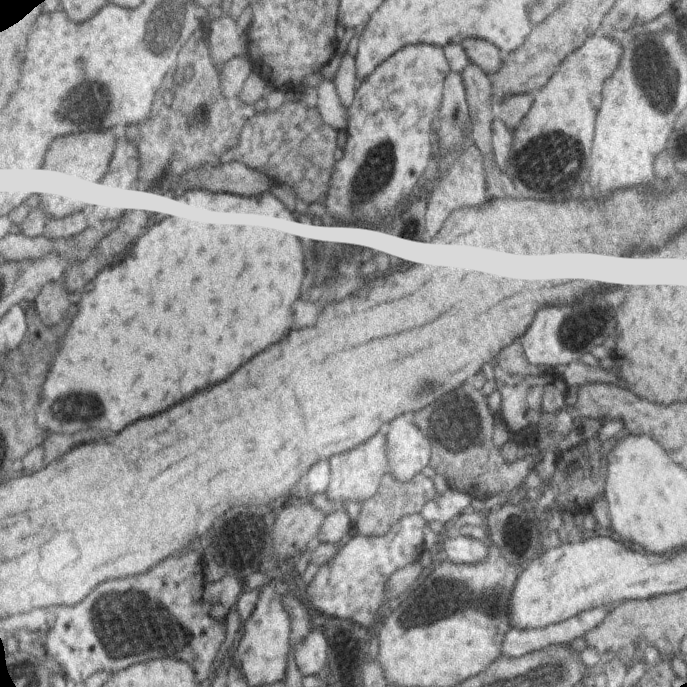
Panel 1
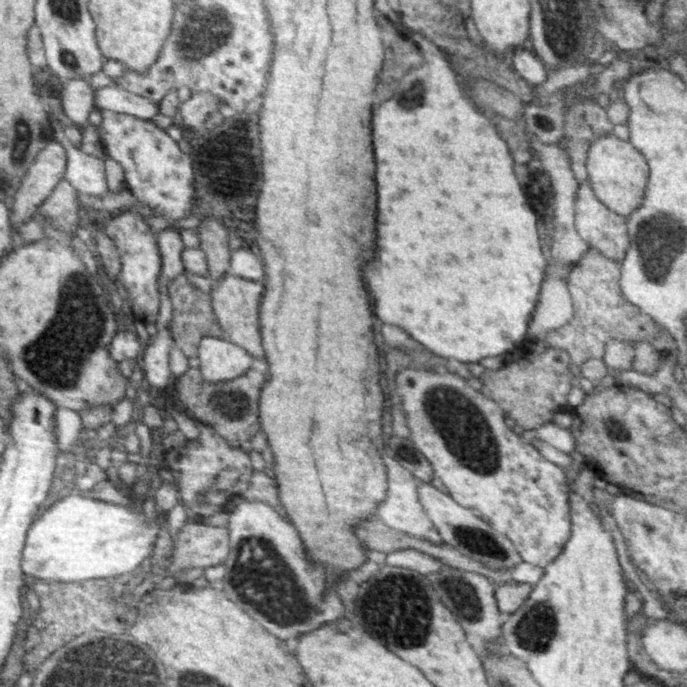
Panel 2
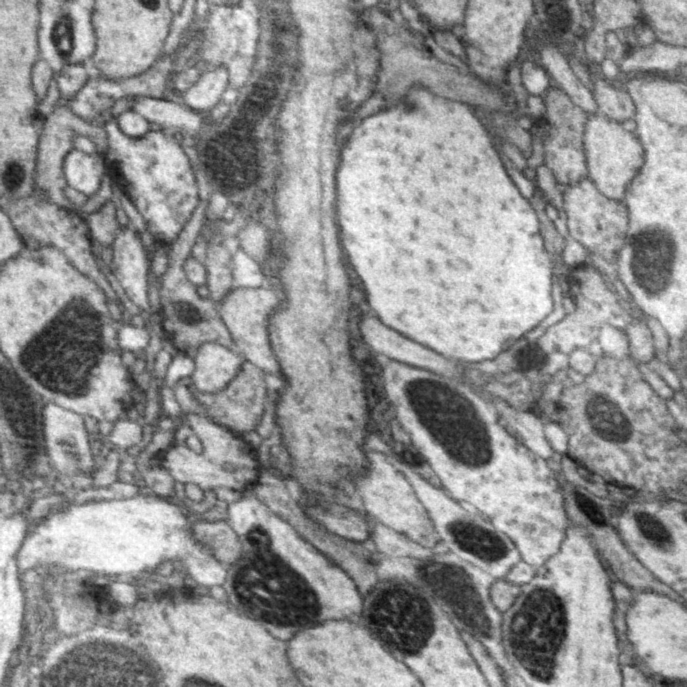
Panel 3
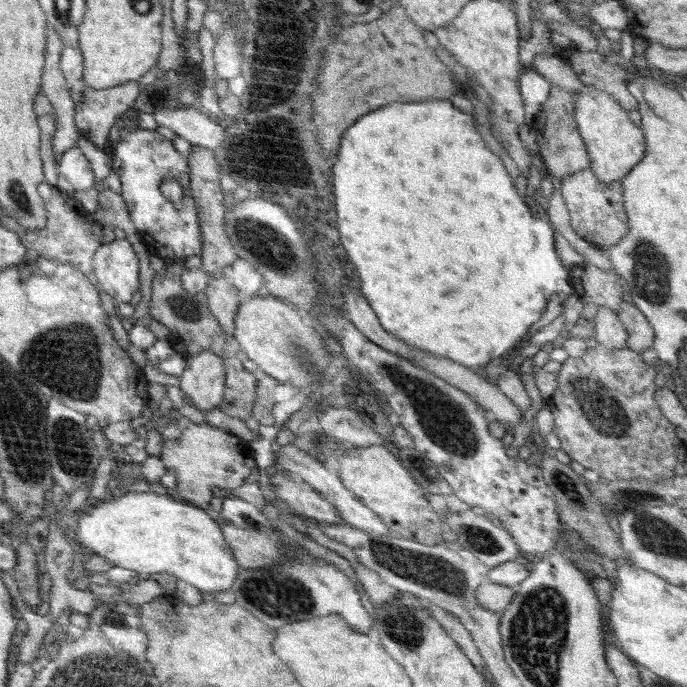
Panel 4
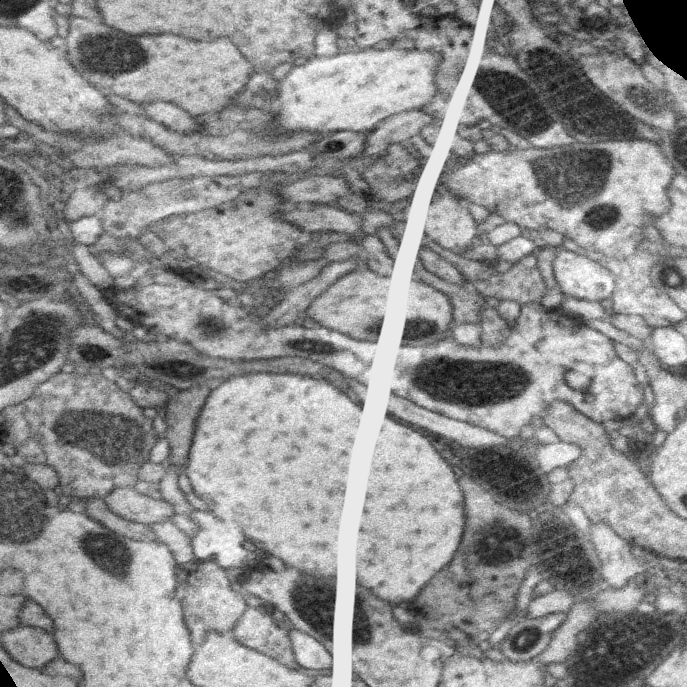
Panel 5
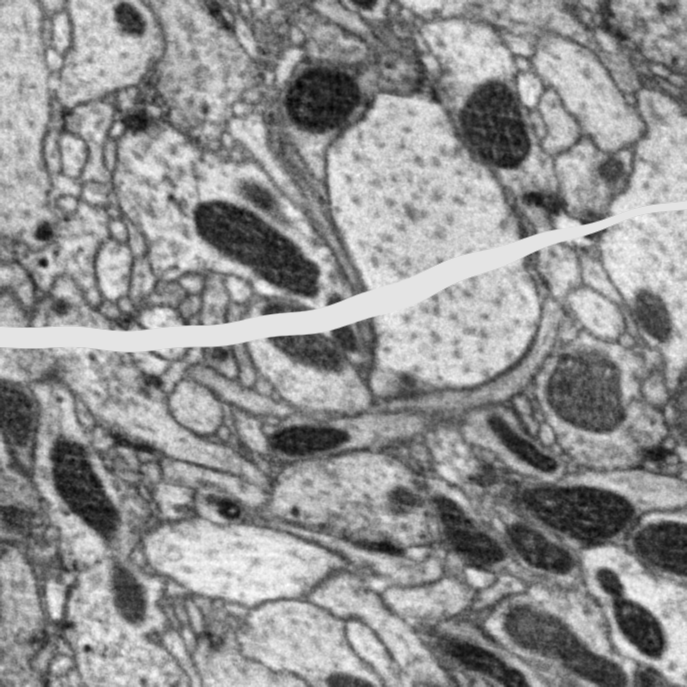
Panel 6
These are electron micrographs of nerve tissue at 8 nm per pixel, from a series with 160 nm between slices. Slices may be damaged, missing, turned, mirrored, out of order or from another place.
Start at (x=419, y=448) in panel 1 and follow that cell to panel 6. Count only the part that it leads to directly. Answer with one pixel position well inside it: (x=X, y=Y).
(x=197, y=408)

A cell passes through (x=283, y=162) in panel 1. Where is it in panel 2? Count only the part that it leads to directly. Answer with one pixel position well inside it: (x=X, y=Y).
(x=535, y=385)

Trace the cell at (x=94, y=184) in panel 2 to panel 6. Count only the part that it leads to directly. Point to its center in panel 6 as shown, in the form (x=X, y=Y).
(x=74, y=155)

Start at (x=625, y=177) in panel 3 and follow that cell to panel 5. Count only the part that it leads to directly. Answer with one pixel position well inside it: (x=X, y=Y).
(x=222, y=663)

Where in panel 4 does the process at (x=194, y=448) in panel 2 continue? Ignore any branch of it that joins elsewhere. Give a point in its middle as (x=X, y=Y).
(x=204, y=458)

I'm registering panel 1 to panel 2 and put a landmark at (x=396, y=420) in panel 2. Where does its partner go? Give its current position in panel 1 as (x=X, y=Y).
(x=385, y=269)

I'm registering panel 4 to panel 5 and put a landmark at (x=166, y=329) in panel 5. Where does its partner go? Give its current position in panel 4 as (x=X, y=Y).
(x=479, y=447)

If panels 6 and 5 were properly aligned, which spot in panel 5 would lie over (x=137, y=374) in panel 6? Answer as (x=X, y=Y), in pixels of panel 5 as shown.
(x=513, y=213)

